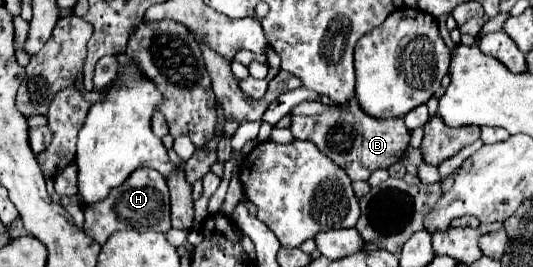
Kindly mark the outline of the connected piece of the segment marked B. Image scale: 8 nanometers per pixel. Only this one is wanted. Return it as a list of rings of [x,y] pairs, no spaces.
[[[350,102],[348,110],[326,110],[318,116],[294,116],[292,134],[296,140],[310,140],[334,162],[344,166],[350,180],[368,180],[378,168],[390,168],[402,158],[410,144],[408,128],[402,120],[374,120],[362,112],[358,102]]]

